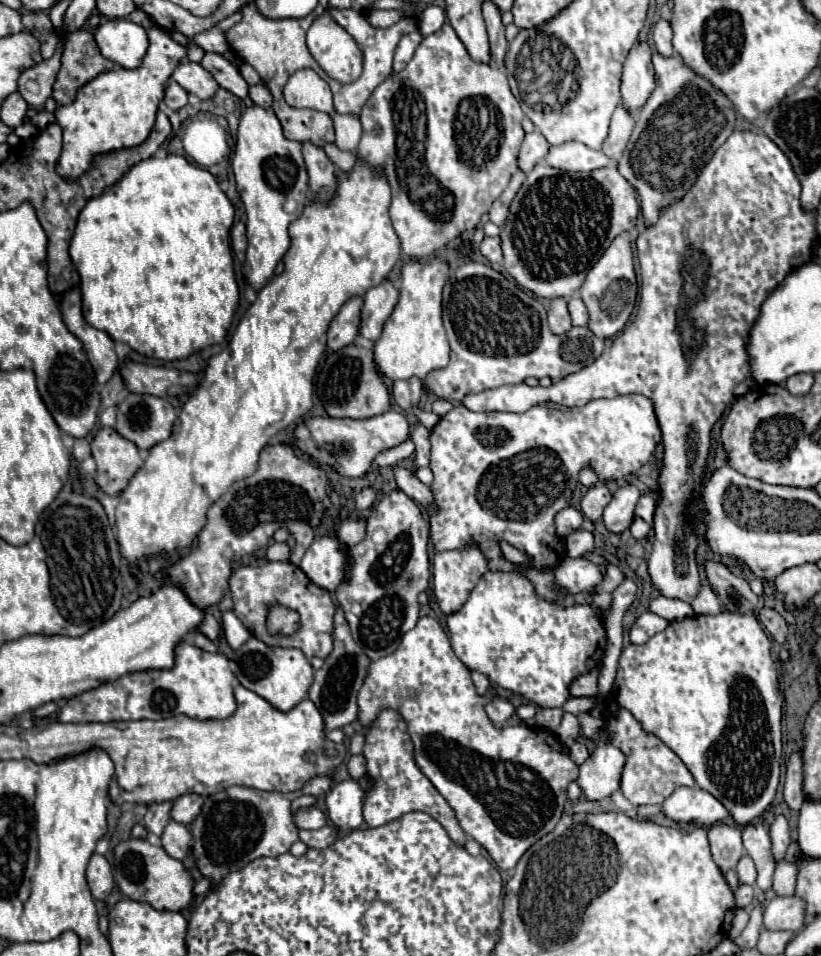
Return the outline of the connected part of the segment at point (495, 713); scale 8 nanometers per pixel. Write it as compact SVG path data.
M492 697L486 703L486 713L488 713L492 723L504 725L514 715L514 705L508 699L504 699L504 697Z

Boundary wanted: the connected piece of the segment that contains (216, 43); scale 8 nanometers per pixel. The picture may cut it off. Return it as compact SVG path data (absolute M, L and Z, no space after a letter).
M234 13L230 15L228 19L220 21L218 25L214 25L210 31L204 31L204 33L198 33L190 39L192 45L198 45L198 47L204 47L204 51L212 51L212 53L218 53L218 55L224 55L226 51L230 51L228 43L226 43L226 31L240 19L240 13Z

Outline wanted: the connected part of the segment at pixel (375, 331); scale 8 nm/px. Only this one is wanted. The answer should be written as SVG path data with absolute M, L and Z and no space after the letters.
M382 281L380 285L368 289L364 295L364 307L360 317L360 335L376 341L382 333L382 327L390 313L394 311L394 305L398 301L398 289L390 281Z

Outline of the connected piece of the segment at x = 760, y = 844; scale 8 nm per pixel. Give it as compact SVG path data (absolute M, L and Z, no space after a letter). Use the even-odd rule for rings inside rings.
M750 823L742 829L744 849L754 859L758 869L758 881L756 885L762 891L768 891L772 887L772 875L776 869L774 857L770 857L770 833L766 833L762 823Z

